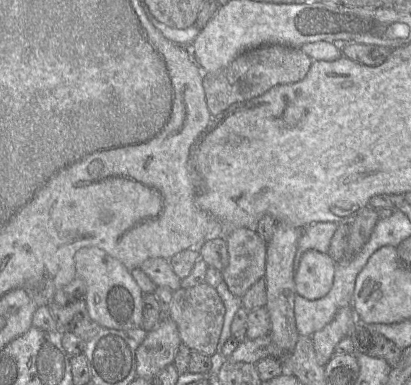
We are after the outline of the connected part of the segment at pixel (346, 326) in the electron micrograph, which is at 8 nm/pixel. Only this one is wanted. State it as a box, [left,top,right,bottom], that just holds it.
[312,306,357,365]

